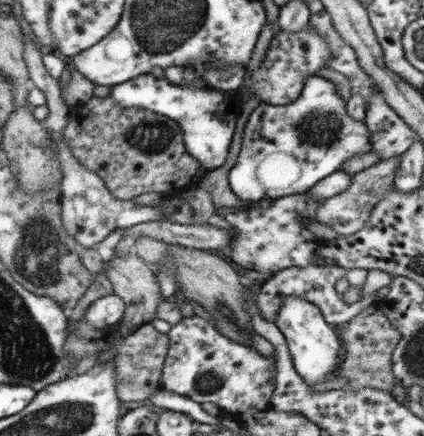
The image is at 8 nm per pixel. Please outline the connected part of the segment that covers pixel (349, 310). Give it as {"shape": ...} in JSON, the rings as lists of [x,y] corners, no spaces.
{"shape":[[[310,265],[302,267],[290,267],[276,272],[270,279],[266,280],[258,294],[258,310],[260,316],[270,323],[274,323],[278,316],[280,303],[286,295],[296,295],[306,299],[317,307],[320,307],[325,322],[330,326],[337,326],[342,323],[348,323],[362,309],[372,305],[378,299],[377,293],[372,293],[369,298],[358,300],[355,303],[348,304],[344,302],[340,294],[334,289],[337,280],[346,277],[347,271],[344,267],[338,265]]]}

